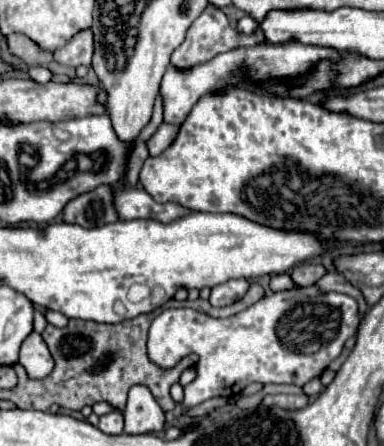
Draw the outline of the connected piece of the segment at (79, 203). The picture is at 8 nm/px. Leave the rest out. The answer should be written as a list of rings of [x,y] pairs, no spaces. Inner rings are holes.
[[[100,185],[94,191],[82,193],[80,197],[68,201],[64,207],[64,221],[76,223],[82,227],[100,227],[114,223],[118,219],[114,207],[114,187]]]

